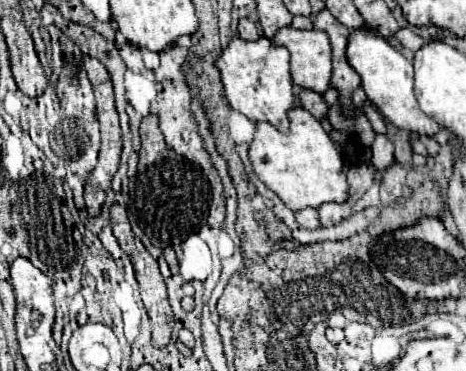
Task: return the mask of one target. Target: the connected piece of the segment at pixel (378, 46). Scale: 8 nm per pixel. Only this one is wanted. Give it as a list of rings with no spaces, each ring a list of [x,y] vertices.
[[[351,30],[351,38],[347,44],[347,60],[361,76],[361,86],[367,98],[379,108],[379,112],[397,128],[417,132],[421,136],[435,136],[443,126],[419,110],[415,94],[413,94],[413,64],[407,56],[401,54],[387,40],[381,40],[365,30]]]

